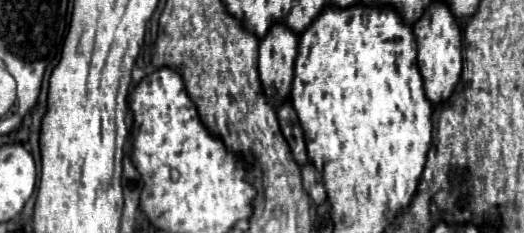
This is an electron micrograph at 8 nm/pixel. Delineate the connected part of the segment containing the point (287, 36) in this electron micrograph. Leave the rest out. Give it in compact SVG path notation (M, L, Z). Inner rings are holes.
M276 23L260 39L258 73L266 97L278 107L288 95L294 79L294 59L298 53L298 37L292 29Z

